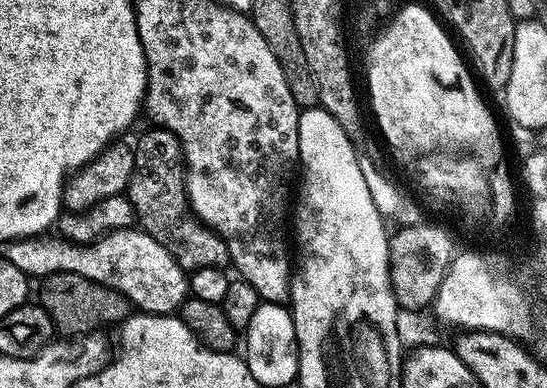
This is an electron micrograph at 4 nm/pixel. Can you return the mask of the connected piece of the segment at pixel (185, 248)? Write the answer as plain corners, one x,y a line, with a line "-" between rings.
149,127
138,139
133,149
133,174
127,196
133,205
136,224
151,235
155,243
167,247
181,269
230,268
229,248
225,240
200,224
190,210
189,197
185,193
185,159
174,133
160,127

